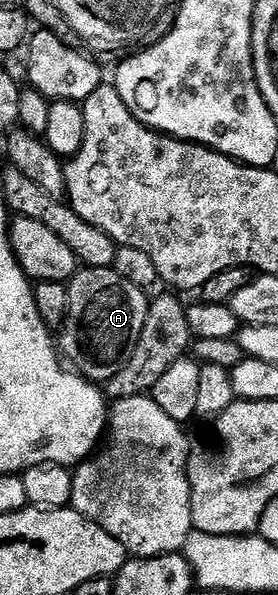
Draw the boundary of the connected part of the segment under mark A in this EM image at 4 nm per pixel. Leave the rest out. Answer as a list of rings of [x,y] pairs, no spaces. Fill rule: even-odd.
[[[81,267],[76,275],[68,281],[68,313],[64,325],[58,330],[58,351],[65,361],[80,375],[93,382],[106,382],[130,362],[130,354],[134,354],[134,346],[138,346],[138,338],[142,334],[142,326],[146,326],[146,314],[150,296],[147,291],[134,282],[126,282],[122,274],[113,268]]]

